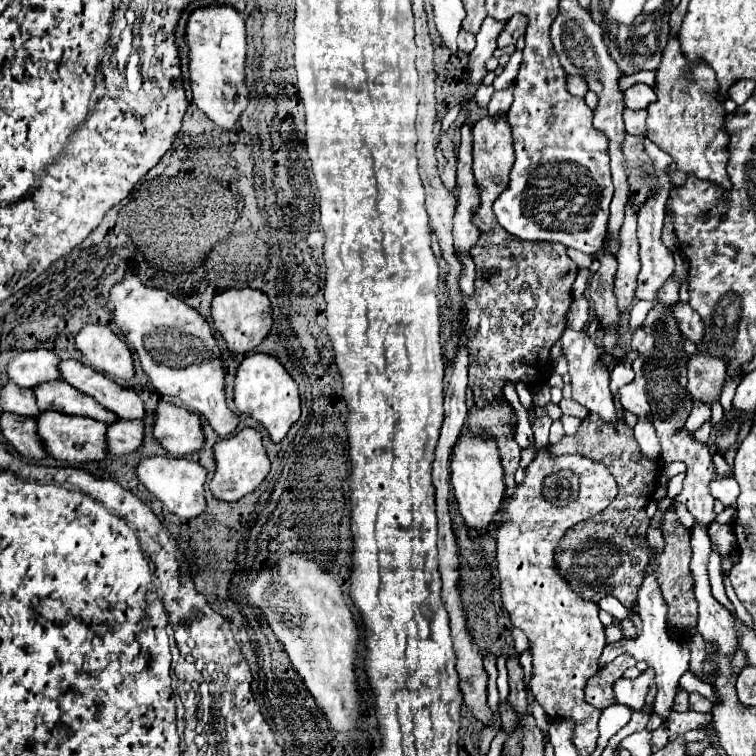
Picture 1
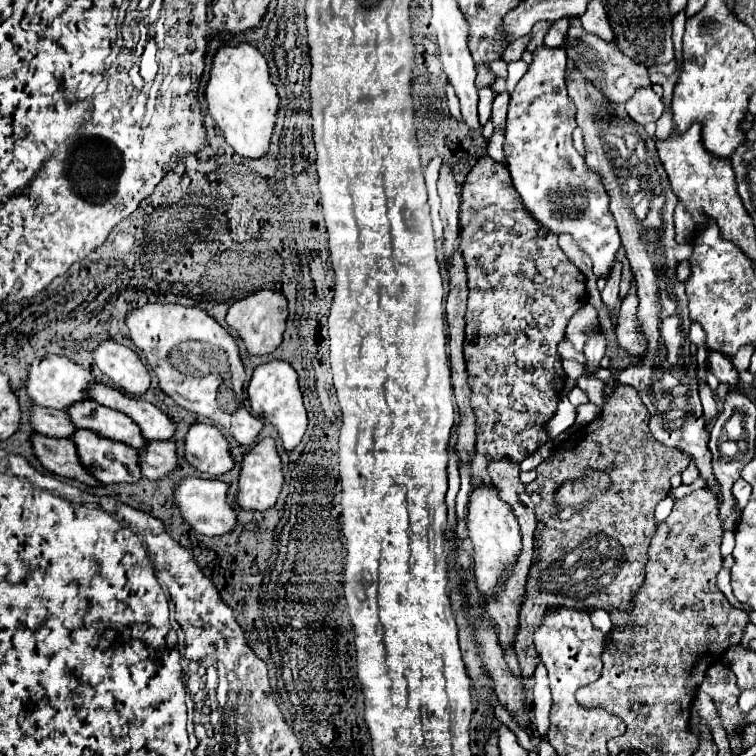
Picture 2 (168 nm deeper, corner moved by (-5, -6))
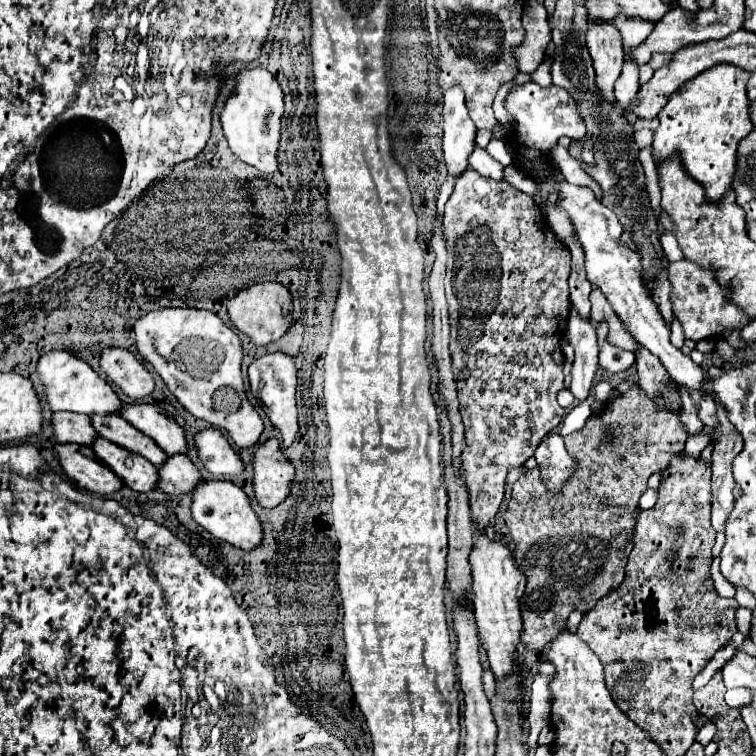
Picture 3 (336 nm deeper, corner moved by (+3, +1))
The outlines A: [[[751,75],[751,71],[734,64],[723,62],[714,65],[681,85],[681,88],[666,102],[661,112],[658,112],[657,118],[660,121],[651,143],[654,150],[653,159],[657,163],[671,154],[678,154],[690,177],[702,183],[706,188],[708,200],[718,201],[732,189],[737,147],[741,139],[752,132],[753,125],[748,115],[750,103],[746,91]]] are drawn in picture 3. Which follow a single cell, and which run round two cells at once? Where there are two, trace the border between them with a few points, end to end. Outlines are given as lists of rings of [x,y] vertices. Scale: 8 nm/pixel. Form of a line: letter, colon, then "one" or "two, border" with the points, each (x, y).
A: one

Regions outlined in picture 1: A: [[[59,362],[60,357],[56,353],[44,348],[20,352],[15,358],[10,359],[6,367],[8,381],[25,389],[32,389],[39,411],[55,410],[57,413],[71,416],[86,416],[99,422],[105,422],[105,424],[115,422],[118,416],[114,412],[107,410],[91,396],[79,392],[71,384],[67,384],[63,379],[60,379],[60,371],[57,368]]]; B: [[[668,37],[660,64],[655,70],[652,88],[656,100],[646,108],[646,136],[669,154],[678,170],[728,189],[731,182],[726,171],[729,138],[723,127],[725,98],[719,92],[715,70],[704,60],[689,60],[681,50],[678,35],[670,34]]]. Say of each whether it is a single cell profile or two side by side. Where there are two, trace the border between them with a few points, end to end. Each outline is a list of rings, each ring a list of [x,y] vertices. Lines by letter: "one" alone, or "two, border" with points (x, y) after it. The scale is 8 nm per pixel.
A: two, border (59, 379), (42, 381), (32, 389)
B: one

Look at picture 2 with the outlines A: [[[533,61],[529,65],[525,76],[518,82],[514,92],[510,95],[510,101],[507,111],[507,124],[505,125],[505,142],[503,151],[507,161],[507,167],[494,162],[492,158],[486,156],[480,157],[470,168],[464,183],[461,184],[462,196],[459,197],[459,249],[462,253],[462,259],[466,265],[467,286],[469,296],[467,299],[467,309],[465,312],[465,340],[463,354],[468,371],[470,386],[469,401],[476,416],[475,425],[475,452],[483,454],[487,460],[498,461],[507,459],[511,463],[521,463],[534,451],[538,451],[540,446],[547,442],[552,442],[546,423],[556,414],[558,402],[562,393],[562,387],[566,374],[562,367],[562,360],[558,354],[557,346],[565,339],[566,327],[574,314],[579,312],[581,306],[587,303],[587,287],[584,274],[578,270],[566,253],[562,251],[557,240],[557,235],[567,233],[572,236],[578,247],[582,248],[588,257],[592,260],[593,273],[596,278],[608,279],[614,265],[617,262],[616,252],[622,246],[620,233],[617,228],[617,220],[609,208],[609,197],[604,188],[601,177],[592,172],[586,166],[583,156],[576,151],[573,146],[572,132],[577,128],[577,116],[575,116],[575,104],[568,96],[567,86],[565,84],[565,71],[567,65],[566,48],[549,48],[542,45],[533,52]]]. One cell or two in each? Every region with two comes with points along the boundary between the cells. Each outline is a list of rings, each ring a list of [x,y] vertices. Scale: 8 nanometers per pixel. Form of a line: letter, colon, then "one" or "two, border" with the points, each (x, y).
A: two, border (507, 167), (511, 182), (521, 197), (524, 207), (543, 226), (556, 235)

